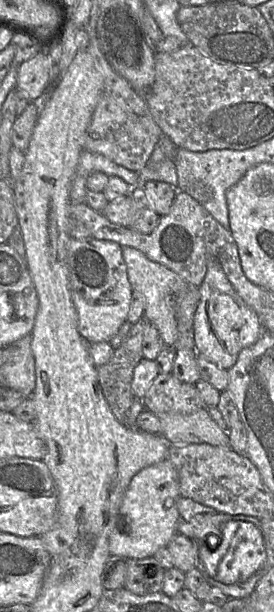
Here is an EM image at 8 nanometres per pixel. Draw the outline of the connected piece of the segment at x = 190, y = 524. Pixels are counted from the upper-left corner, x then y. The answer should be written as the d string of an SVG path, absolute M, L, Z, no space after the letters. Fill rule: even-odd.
M181 497L178 502L177 502L177 508L178 508L178 512L179 512L179 518L178 518L178 522L177 522L177 533L179 534L183 534L186 535L187 537L197 541L198 543L204 543L204 549L206 549L208 552L210 552L210 547L211 548L215 548L218 546L219 544L219 540L220 540L220 535L221 535L221 529L222 529L222 525L233 519L233 515L230 514L226 514L226 513L221 513L217 510L215 510L214 508L210 507L210 506L206 506L203 505L199 502L196 502L190 498L186 498L186 497ZM208 535L212 535L213 538L218 538L218 541L216 543L216 545L213 547L212 545L209 545L209 542L206 541L206 537Z

